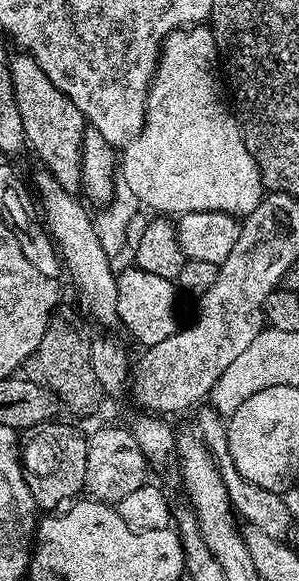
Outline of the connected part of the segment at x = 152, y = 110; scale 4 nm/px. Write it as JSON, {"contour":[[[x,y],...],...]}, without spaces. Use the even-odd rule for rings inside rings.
{"contour":[[[194,25],[188,29],[172,31],[166,37],[165,42],[161,44],[161,57],[157,60],[157,72],[153,75],[153,84],[149,87],[149,96],[145,106],[145,124],[141,132],[131,142],[125,144],[119,155],[120,178],[131,189],[131,193],[136,197],[138,204],[145,206],[146,203],[153,210],[153,213],[164,213],[169,217],[177,217],[186,215],[191,211],[224,211],[234,217],[244,217],[251,213],[251,209],[255,209],[255,205],[259,205],[263,194],[261,174],[255,165],[255,157],[251,157],[251,153],[247,153],[245,139],[241,136],[241,125],[237,121],[236,114],[231,110],[230,104],[226,100],[225,103],[221,100],[223,87],[219,82],[218,68],[215,66],[218,59],[217,42],[212,30],[205,25]]]}

